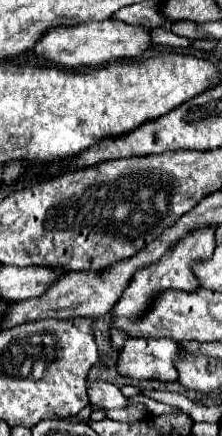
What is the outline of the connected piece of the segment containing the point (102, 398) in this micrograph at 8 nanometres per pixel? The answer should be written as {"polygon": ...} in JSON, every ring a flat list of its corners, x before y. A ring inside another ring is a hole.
{"polygon":[[92,381,86,391,92,405,102,405,104,409,122,409,128,405,128,399,120,393,120,389,106,381]]}

